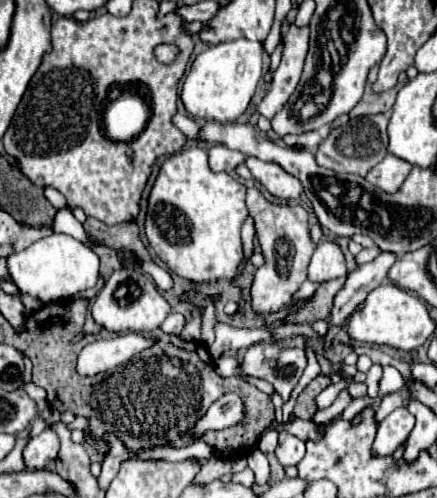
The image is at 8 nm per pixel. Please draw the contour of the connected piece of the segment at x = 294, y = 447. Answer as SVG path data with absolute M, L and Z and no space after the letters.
M280 431L280 437L278 437L278 447L276 447L276 457L278 461L286 467L286 465L296 465L302 455L306 453L306 447L304 447L304 441L300 441L298 437L286 433L286 431Z

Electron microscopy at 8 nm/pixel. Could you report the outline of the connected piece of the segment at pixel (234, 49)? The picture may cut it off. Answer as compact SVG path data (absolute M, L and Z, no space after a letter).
M244 37L210 45L206 51L202 51L194 59L190 73L182 85L180 99L186 111L192 117L206 121L214 119L220 123L236 121L240 115L244 115L262 77L262 51L264 47L260 41L250 41Z

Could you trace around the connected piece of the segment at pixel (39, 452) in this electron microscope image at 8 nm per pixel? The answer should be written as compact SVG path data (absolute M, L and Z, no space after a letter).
M44 429L40 435L30 437L22 451L26 469L44 469L50 461L58 457L58 449L60 441L52 429Z

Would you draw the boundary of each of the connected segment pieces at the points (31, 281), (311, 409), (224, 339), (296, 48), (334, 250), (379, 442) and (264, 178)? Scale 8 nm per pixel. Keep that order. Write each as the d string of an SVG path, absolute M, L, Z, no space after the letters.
M52 233L38 239L30 247L12 253L6 259L8 275L22 293L28 293L44 303L64 301L78 291L90 289L98 281L98 257L84 243L64 233Z
M318 375L298 397L298 403L296 403L296 415L298 419L310 419L314 413L316 413L316 405L314 405L314 397L326 389L330 385L330 377L324 377L324 375Z
M224 323L216 325L216 348L208 348L212 359L216 360L224 351L246 349L258 341L272 341L272 333L268 329L240 329Z
M290 9L286 21L290 21L292 25L286 25L286 21L282 25L282 37L284 37L282 61L280 67L274 71L268 93L258 105L258 113L268 119L272 119L286 105L286 99L294 93L308 53L308 27L296 27L294 17L296 9Z
M324 241L316 247L310 267L308 267L308 279L314 283L326 283L330 279L344 277L348 273L344 255L340 247L332 241Z
M406 409L392 411L378 427L376 441L374 441L374 453L376 455L392 455L410 435L414 427L414 417Z
M246 157L244 165L250 169L252 177L260 181L274 197L298 199L302 193L302 183L294 175L286 173L278 163L260 161L258 157Z

